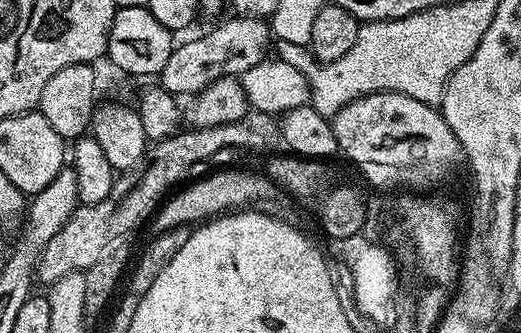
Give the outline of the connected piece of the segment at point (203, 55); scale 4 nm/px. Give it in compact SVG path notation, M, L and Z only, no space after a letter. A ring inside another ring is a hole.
M232 16L232 19L216 25L208 32L184 44L179 43L158 76L159 83L175 96L193 96L217 79L241 77L244 72L265 61L270 42L272 44L270 25L263 17Z

